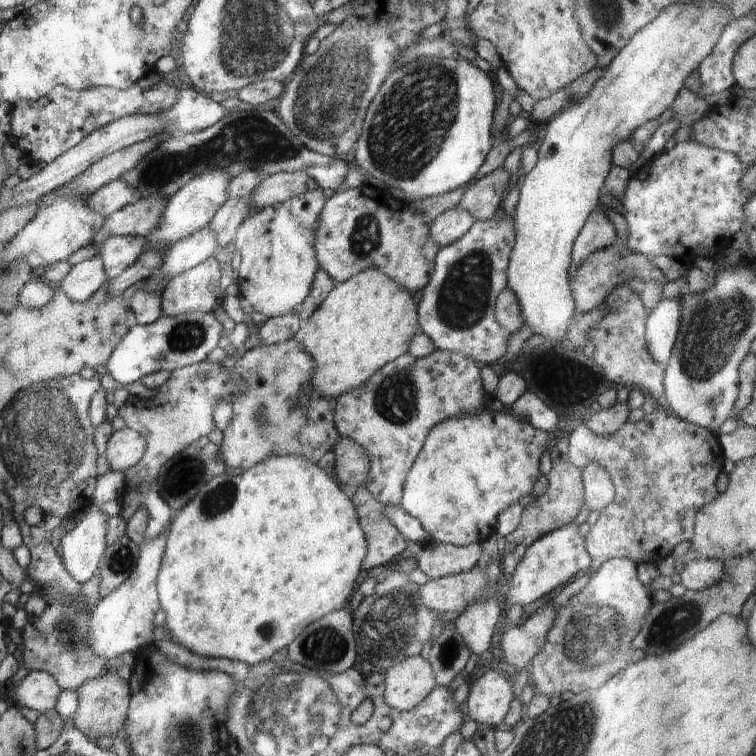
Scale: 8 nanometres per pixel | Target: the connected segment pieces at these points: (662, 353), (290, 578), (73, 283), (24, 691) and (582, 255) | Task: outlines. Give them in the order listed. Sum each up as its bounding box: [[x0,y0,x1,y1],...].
[[645,298,681,368],[157,455,367,665],[57,253,108,301],[14,671,62,714],[569,196,617,278]]

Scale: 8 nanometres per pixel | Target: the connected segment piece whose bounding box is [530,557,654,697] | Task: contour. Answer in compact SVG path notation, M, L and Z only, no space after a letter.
M626 557L607 560L595 573L592 573L591 579L578 594L575 594L563 607L558 606L555 625L547 635L545 646L533 658L530 667L530 683L534 685L536 691L551 697L568 690L574 695L588 689L594 690L628 666L628 658L632 656L630 642L638 634L654 604L653 592L638 579L637 565L638 562Z

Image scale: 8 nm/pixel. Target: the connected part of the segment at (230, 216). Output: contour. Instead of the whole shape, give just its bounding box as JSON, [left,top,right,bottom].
[208,198,254,249]

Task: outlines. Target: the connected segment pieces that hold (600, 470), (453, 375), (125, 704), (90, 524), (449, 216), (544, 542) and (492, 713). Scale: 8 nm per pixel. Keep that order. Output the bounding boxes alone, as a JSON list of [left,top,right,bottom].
[[581,461,614,512],[334,350,486,506],[72,667,131,742],[60,505,108,585],[430,207,475,247],[506,522,592,607],[467,668,512,726]]

